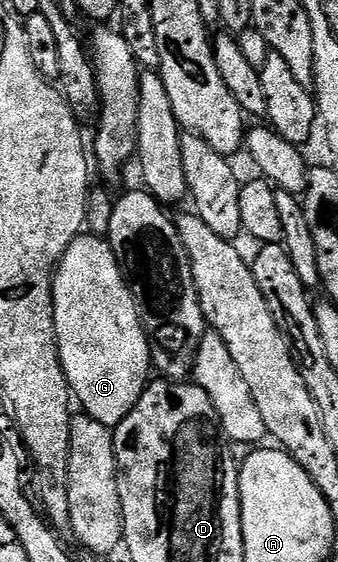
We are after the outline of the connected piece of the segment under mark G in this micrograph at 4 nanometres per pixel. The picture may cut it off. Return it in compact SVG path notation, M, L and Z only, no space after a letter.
M81 235L74 239L74 243L70 243L56 267L52 283L52 302L56 346L71 396L78 405L80 400L79 408L83 412L98 419L103 425L119 425L122 419L126 419L126 415L130 415L130 411L134 411L138 399L144 394L144 388L148 386L154 366L150 338L144 332L140 310L136 308L136 300L132 297L125 270L103 236Z

